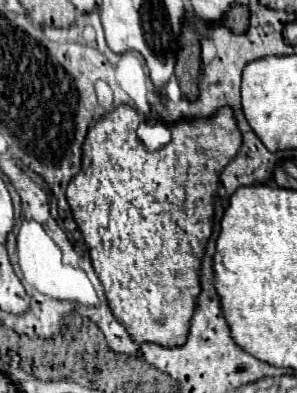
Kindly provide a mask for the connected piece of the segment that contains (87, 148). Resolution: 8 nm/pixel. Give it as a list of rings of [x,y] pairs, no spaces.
[[[126,104],[106,112],[90,126],[82,144],[82,172],[68,184],[68,204],[86,240],[92,266],[104,286],[108,306],[136,342],[180,346],[188,336],[194,302],[200,292],[198,270],[204,246],[212,234],[214,194],[220,172],[236,156],[242,134],[230,106],[222,106],[208,118],[180,118],[172,122],[172,142],[156,152],[146,152],[136,136],[142,114]]]

